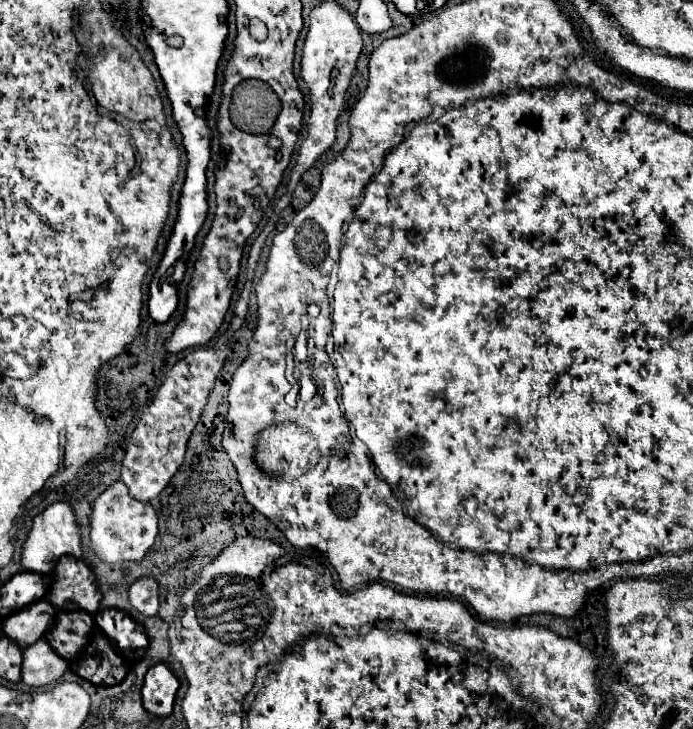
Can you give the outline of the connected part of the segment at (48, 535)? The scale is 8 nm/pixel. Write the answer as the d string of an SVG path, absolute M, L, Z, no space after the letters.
M56 502L34 518L32 530L24 542L22 566L24 566L24 570L30 570L30 572L50 574L52 568L56 566L56 560L60 560L60 556L76 556L76 558L84 556L76 514L74 514L72 506L66 502Z

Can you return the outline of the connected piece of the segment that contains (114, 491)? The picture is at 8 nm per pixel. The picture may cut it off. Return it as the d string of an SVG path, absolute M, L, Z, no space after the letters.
M114 482L98 496L98 500L94 502L90 526L92 526L90 530L92 550L104 562L142 560L158 536L158 516L154 508L148 502L140 502L132 498L122 482Z

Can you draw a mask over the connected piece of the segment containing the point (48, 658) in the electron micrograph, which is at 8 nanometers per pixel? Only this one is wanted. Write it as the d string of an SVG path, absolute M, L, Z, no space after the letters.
M44 638L24 650L22 682L28 686L48 686L60 680L66 670L68 662L62 656L56 656Z

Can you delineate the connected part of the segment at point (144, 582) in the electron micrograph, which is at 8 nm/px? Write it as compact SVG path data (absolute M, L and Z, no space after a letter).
M144 576L138 578L128 592L130 604L146 614L146 616L156 616L158 608L160 608L160 594L158 594L158 582L152 576Z

